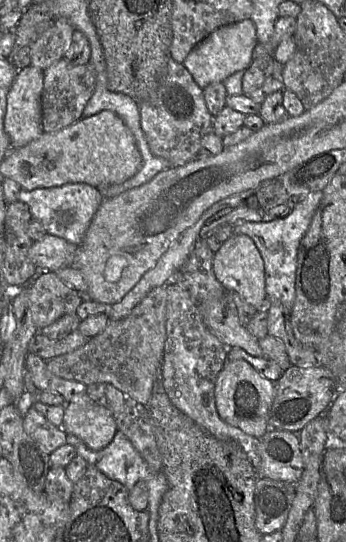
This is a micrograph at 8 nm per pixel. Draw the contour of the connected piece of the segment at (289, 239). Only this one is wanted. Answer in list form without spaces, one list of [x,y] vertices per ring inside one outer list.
[[[322,190],[311,192],[299,201],[294,209],[285,217],[267,222],[243,221],[233,225],[233,233],[249,236],[254,241],[262,256],[265,269],[267,301],[270,303],[280,303],[287,315],[290,315],[295,301],[297,255],[300,242],[307,232],[322,198]]]

